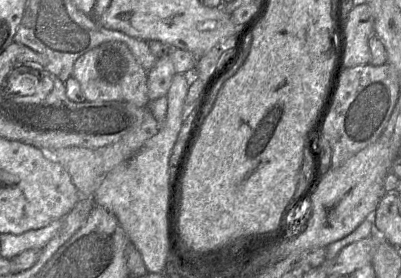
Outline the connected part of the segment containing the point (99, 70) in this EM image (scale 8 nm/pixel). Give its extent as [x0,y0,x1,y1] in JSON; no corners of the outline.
[72,42,149,107]

